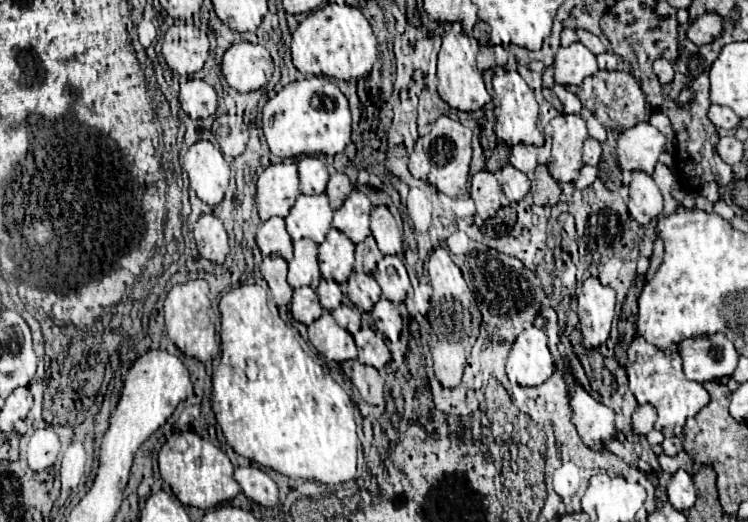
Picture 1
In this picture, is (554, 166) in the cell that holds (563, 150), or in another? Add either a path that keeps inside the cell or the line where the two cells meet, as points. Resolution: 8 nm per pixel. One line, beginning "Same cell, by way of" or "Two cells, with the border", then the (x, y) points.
Same cell, by way of (561, 159)

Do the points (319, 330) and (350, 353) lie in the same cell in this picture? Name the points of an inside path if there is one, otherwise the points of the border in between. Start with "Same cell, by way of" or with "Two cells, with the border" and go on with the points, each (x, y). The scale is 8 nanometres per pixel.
Same cell, by way of (332, 343)

